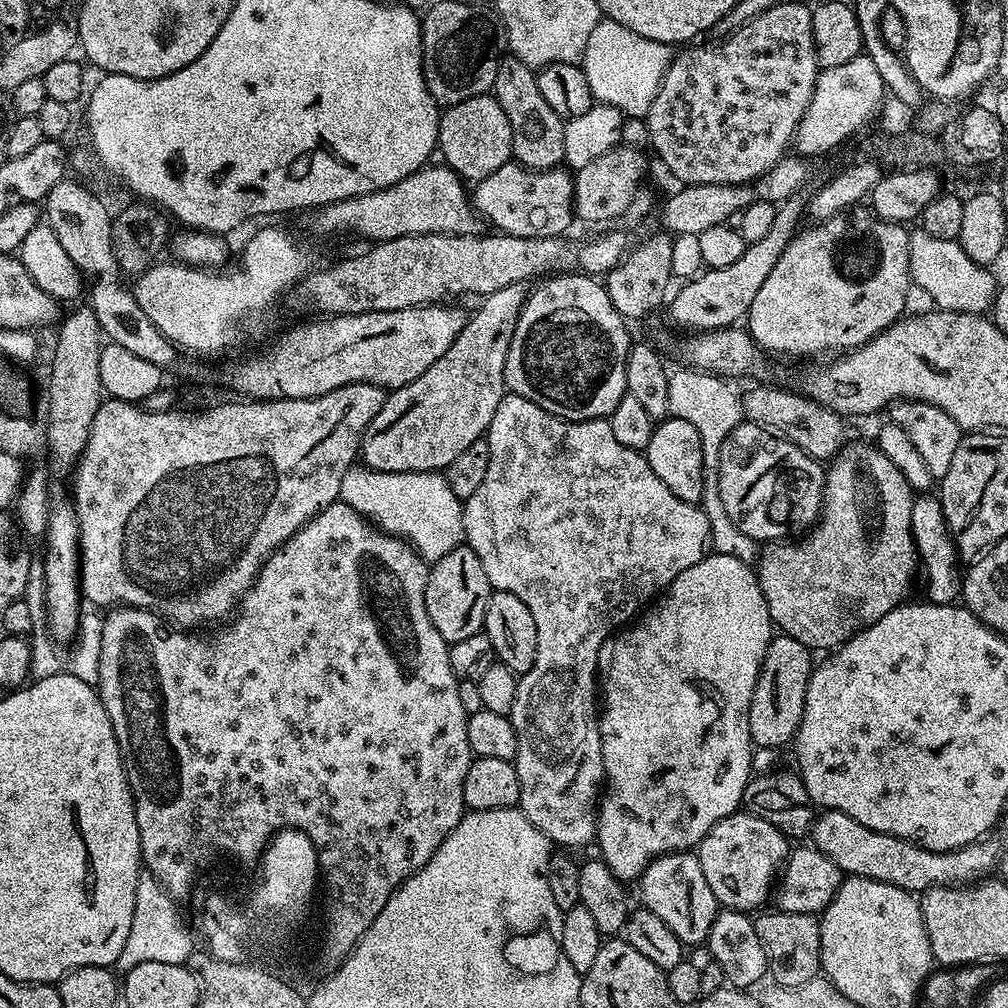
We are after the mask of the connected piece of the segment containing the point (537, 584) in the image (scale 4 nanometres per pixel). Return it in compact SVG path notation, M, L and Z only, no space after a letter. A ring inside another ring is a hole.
M508 394L498 406L492 427L486 433L486 439L486 478L482 478L482 486L478 486L478 490L474 490L474 494L470 494L470 498L463 501L464 540L467 547L474 550L478 562L482 562L482 570L486 570L486 578L493 589L514 594L514 598L522 598L522 603L530 609L530 615L534 617L534 626L538 626L538 654L534 658L534 666L530 666L530 670L517 679L516 697L510 717L518 738L518 750L514 761L520 783L518 807L526 818L530 818L534 827L546 834L546 838L552 841L553 845L560 847L561 844L564 847L561 849L572 850L568 848L580 848L583 844L591 845L595 841L598 797L601 795L604 780L598 719L598 650L608 636L623 629L653 597L663 592L670 582L674 582L674 578L678 578L682 570L690 570L694 562L702 562L702 558L709 555L712 547L711 526L700 504L682 502L682 498L678 498L678 494L670 491L663 484L662 478L658 478L658 474L650 470L647 455L643 451L622 446L622 442L614 438L614 430L607 419L564 420L542 410L542 406L526 398ZM508 440L516 447L516 453L512 457L508 457Z

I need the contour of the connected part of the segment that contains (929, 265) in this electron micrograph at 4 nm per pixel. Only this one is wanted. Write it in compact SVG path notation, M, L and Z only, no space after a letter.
M916 230L908 238L908 275L933 300L937 309L945 312L975 312L984 314L991 309L998 291L998 280L983 264L974 262L962 250L959 240L934 238L923 230Z

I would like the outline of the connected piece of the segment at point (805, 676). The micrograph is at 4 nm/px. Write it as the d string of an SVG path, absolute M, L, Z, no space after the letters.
M783 634L773 635L772 641L766 646L766 654L762 658L760 673L754 686L754 698L750 702L750 738L756 748L783 749L784 743L795 737L802 710L806 700L806 686L814 667L813 653L802 642Z

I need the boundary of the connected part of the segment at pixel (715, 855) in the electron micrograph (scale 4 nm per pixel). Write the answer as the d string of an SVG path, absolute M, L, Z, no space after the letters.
M747 810L732 812L716 823L696 848L702 874L714 893L717 905L747 914L763 907L767 898L769 901L789 851L790 842L783 832Z

